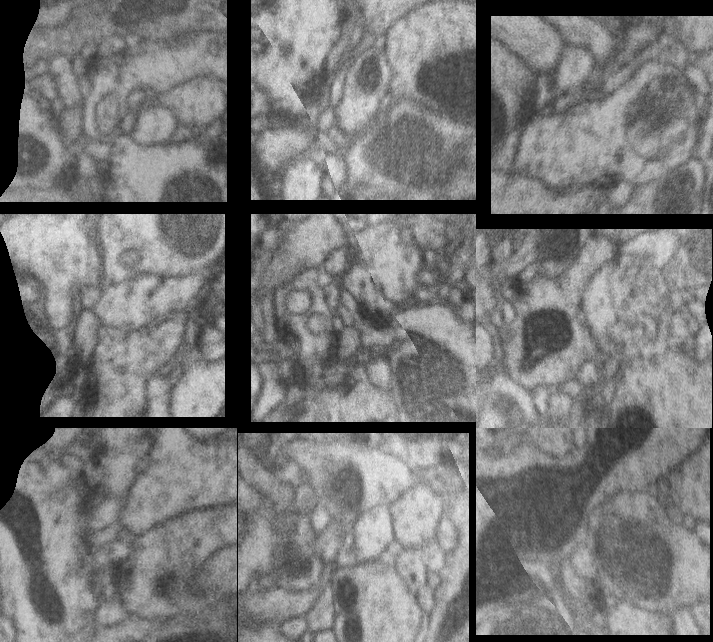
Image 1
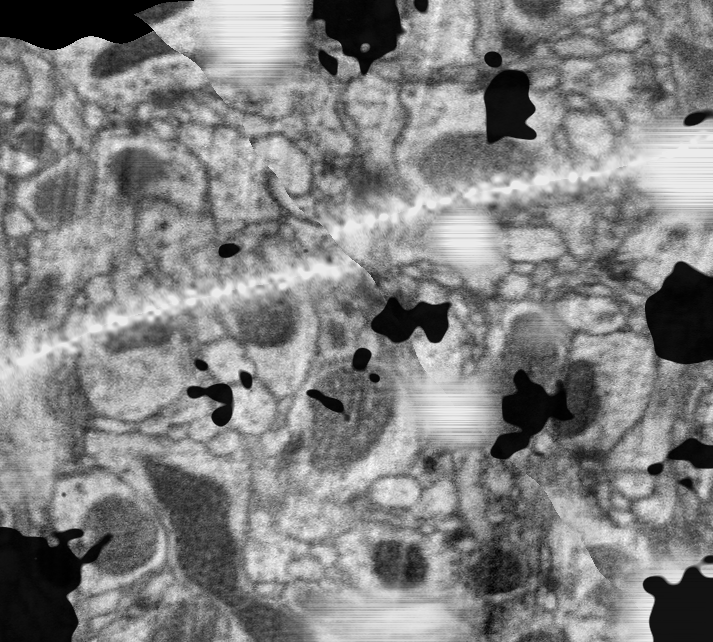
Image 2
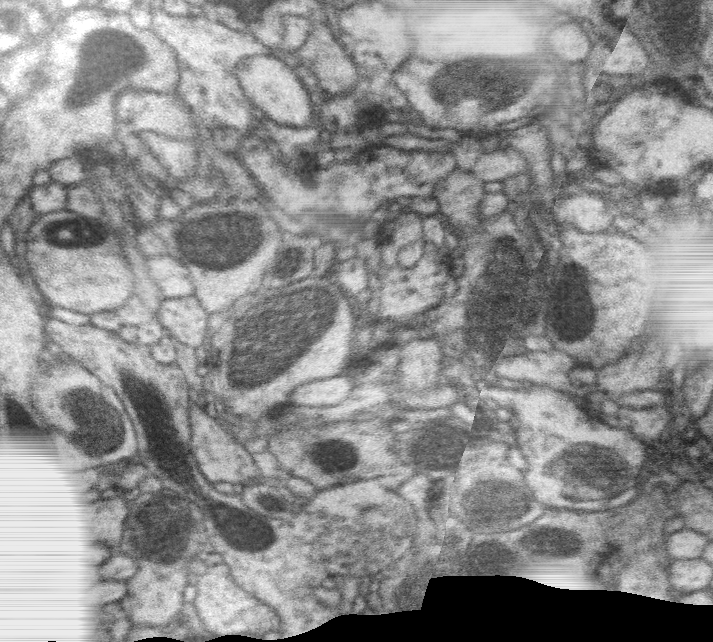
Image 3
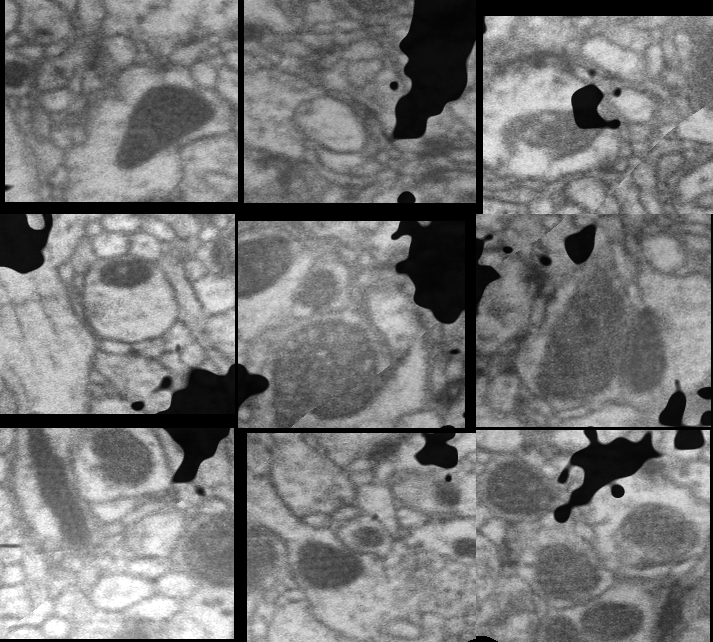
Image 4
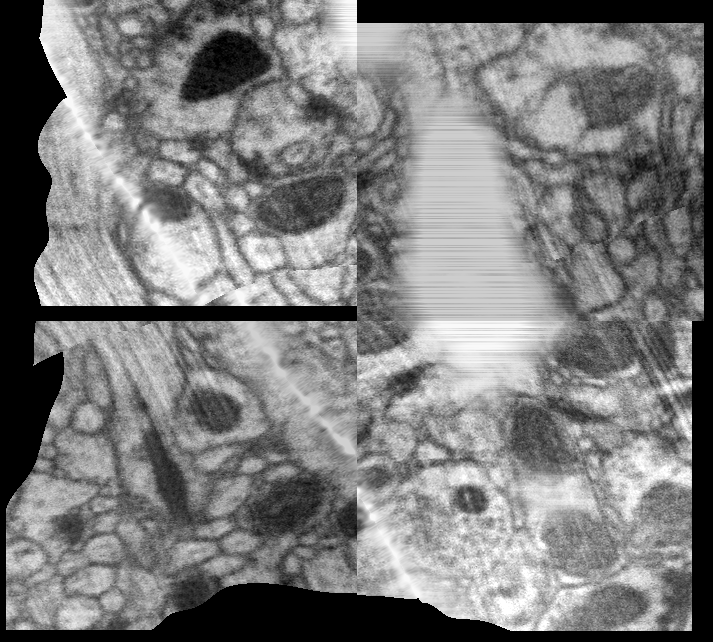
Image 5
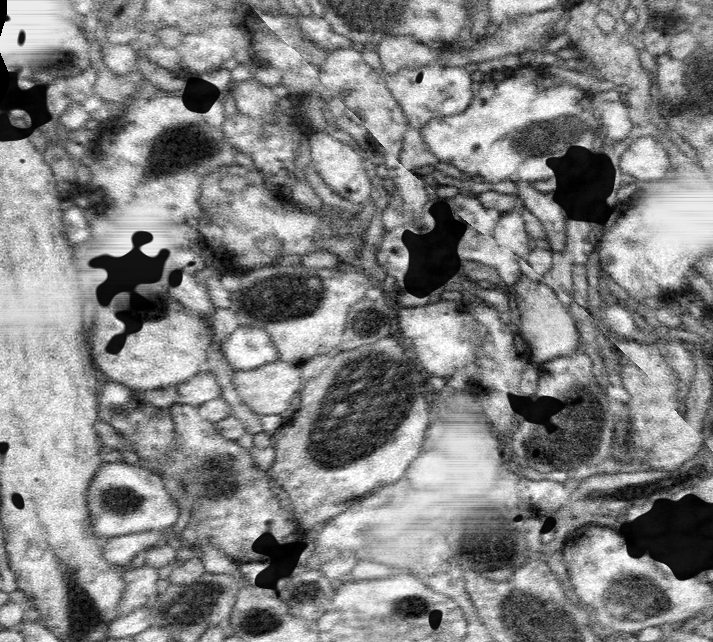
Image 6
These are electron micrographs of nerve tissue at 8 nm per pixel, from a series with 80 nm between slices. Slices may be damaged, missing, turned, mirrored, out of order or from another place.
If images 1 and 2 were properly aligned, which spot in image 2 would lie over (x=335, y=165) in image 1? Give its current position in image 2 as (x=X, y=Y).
(x=514, y=291)

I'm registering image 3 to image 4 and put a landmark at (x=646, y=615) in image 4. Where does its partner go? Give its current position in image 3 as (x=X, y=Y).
(x=581, y=542)

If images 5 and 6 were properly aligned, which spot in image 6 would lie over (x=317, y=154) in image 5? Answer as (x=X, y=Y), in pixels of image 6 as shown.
(x=294, y=247)

